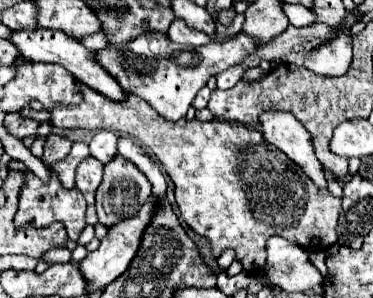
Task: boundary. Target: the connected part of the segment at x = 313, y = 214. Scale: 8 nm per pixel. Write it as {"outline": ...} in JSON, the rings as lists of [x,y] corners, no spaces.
{"outline":[[[80,85],[80,89],[84,91],[82,103],[76,107],[54,107],[50,111],[52,125],[66,129],[80,127],[88,131],[106,127],[114,133],[126,137],[130,135],[140,145],[148,147],[176,185],[176,205],[182,219],[194,233],[210,241],[214,259],[218,259],[224,249],[232,249],[236,253],[236,261],[242,263],[244,271],[258,275],[264,269],[266,241],[272,235],[280,235],[306,251],[328,249],[336,243],[336,217],[340,213],[340,199],[330,195],[328,189],[316,187],[312,179],[308,179],[308,175],[304,175],[304,171],[296,167],[296,163],[292,163],[292,159],[288,159],[282,151],[276,151],[276,147],[272,147],[270,143],[264,143],[260,131],[218,119],[208,123],[202,123],[198,119],[180,119],[172,123],[160,117],[144,99],[136,95],[128,95],[124,103],[112,103],[86,85]]]}

